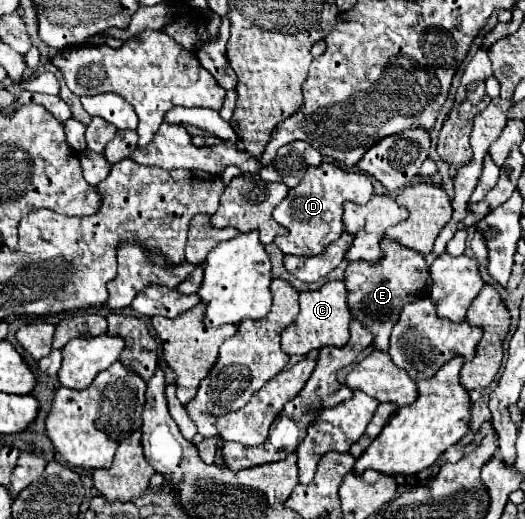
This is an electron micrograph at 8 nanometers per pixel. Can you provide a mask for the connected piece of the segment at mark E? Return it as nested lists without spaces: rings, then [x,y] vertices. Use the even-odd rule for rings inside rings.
[[[382,240],[382,252],[384,256],[380,262],[350,262],[344,272],[344,282],[348,288],[348,306],[352,310],[352,318],[360,320],[375,336],[375,346],[388,352],[390,332],[394,324],[398,322],[400,310],[404,304],[418,300],[420,296],[430,294],[430,272],[426,266],[424,256],[416,254],[414,250],[408,250],[406,246],[400,246],[392,240]],[[372,318],[384,318],[384,341],[382,341],[382,322]]]

